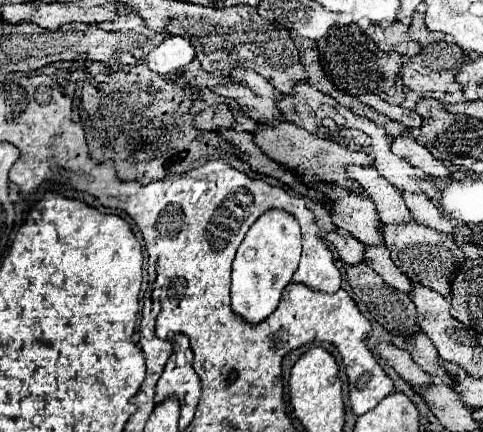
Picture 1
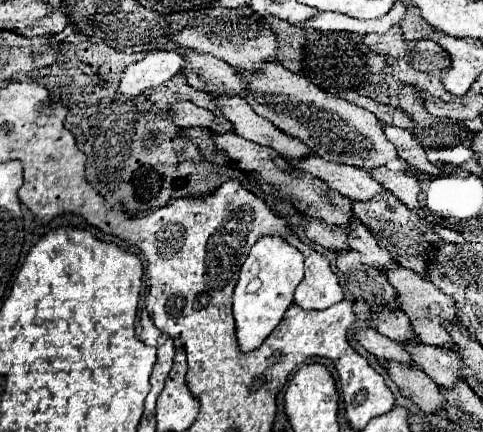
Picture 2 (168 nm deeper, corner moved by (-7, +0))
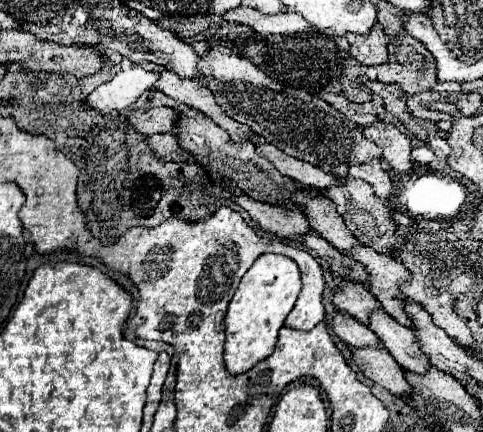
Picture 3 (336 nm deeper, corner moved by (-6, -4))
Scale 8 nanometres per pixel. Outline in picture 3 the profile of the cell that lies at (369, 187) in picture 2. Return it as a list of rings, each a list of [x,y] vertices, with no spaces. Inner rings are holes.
[[[257,144],[255,146],[257,152],[267,158],[283,176],[303,184],[303,186],[311,186],[311,188],[319,188],[325,190],[331,184],[339,184],[339,178],[333,174],[327,174],[315,166],[311,166],[309,162],[303,162],[299,158],[287,156],[285,152],[281,152],[279,148],[271,146],[271,144]]]

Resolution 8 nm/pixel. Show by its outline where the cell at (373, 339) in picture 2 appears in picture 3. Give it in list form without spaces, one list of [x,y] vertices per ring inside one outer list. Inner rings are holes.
[[[335,312],[333,316],[333,332],[351,348],[359,348],[359,346],[375,346],[375,348],[383,348],[377,342],[377,336],[359,320],[355,320],[353,316],[345,314],[345,312]]]

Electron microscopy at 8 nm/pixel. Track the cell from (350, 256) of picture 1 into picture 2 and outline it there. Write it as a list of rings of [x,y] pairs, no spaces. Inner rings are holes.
[[[308,220],[306,226],[306,234],[308,238],[312,238],[314,242],[318,242],[320,246],[334,250],[334,252],[348,252],[348,230],[344,230],[342,226],[336,224],[326,224],[320,220]]]

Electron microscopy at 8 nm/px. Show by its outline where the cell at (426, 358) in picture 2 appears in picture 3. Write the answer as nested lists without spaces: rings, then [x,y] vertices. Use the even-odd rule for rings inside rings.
[[[381,308],[371,312],[369,328],[379,336],[379,342],[389,350],[389,354],[399,362],[403,370],[427,372],[431,364],[427,364],[427,356],[419,352],[419,346],[415,344],[415,336],[411,328],[401,326]]]

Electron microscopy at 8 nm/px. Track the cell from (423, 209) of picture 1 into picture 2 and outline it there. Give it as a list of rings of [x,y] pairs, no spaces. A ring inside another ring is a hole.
[[[374,168],[370,174],[388,190],[392,192],[400,202],[404,202],[408,208],[424,208],[418,200],[420,194],[420,182],[416,176],[408,176],[402,172],[392,172],[388,168]]]

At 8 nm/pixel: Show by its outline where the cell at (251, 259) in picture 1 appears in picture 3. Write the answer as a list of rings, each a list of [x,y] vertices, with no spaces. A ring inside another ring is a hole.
[[[263,254],[241,278],[241,284],[229,302],[225,314],[225,368],[231,376],[251,370],[261,360],[269,358],[277,344],[277,334],[291,312],[301,290],[301,274],[297,264],[279,254]]]

